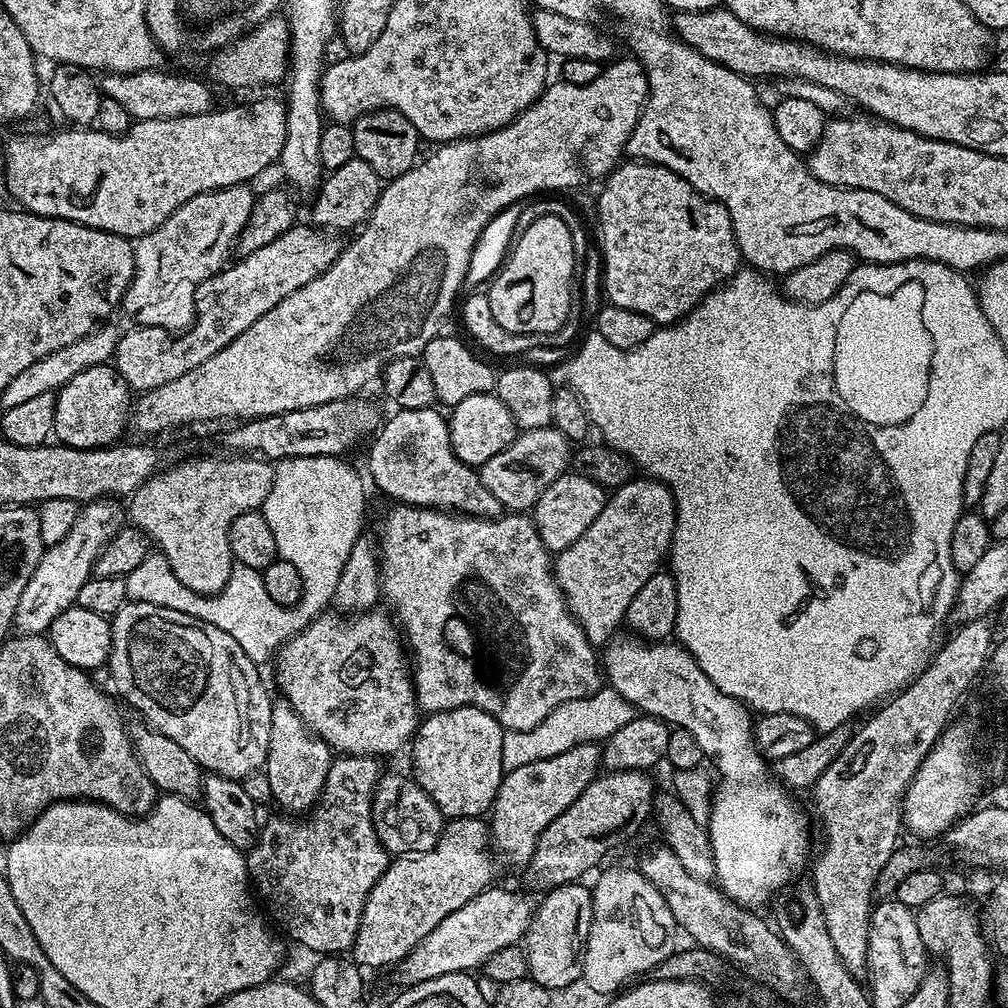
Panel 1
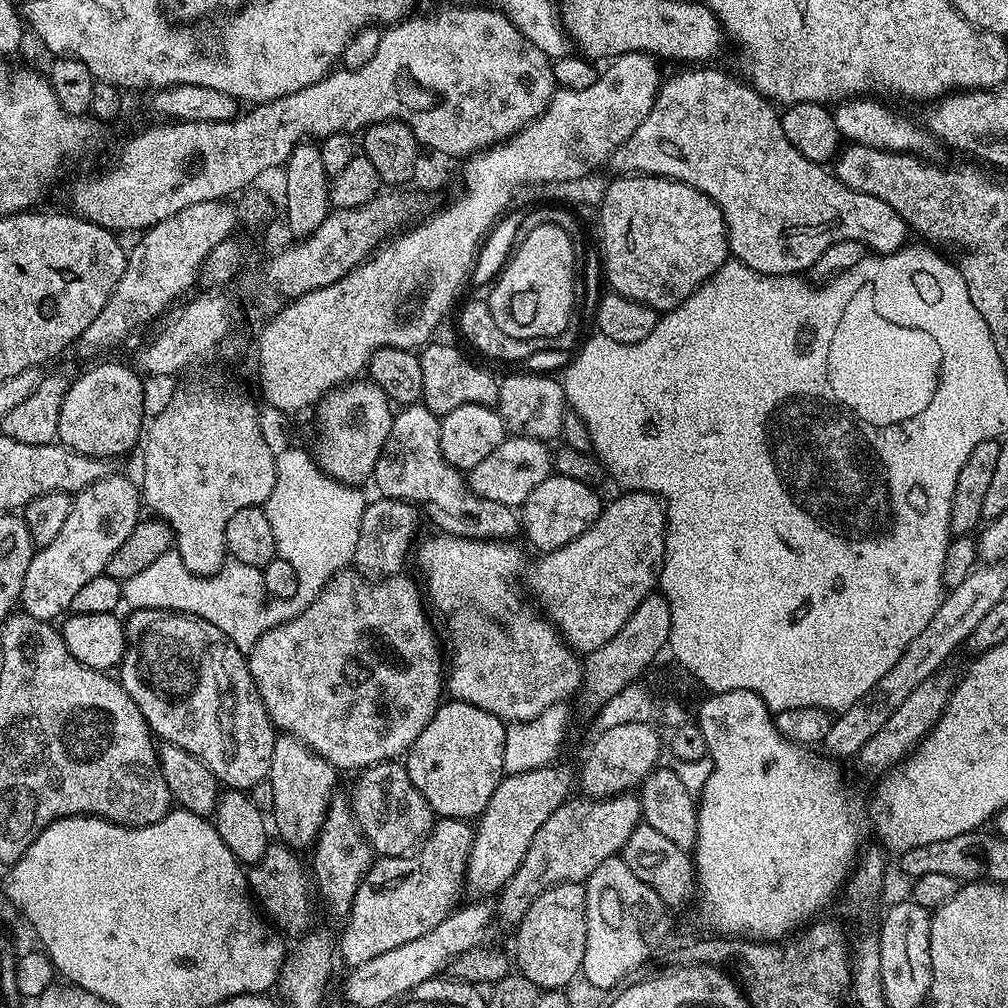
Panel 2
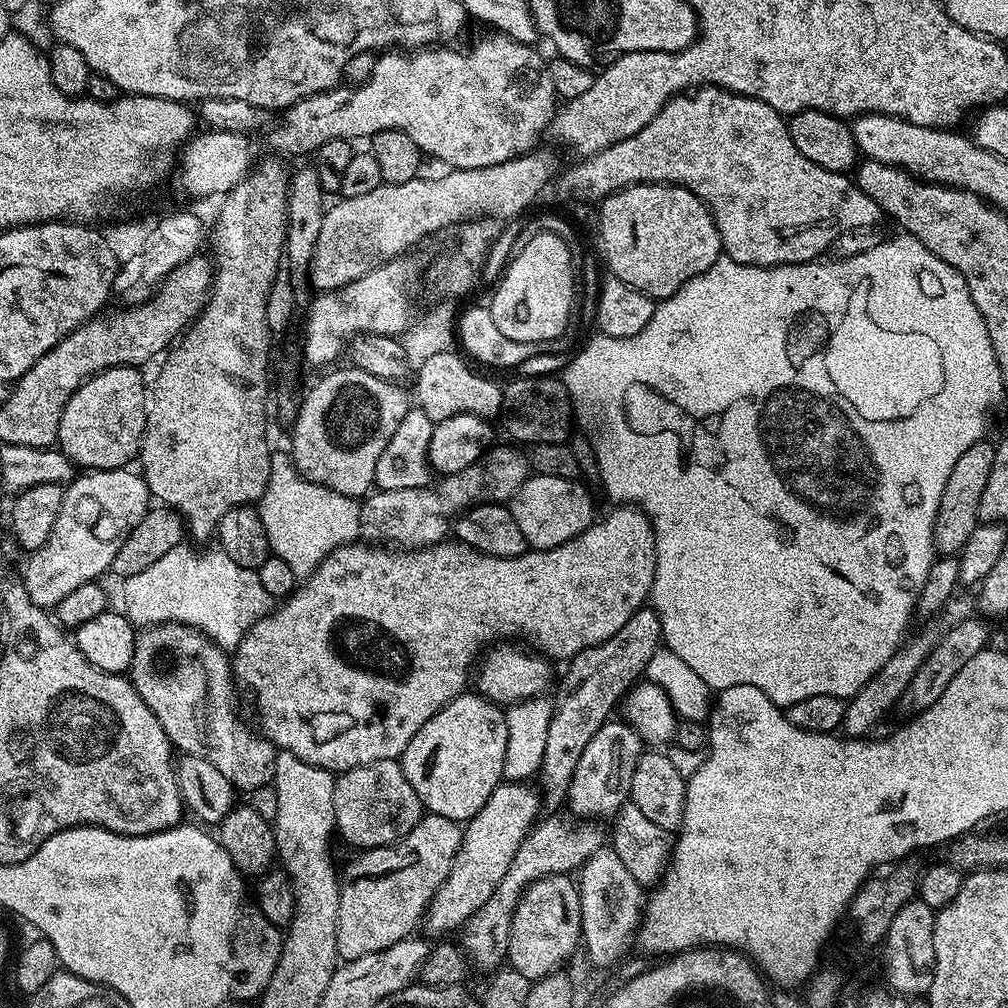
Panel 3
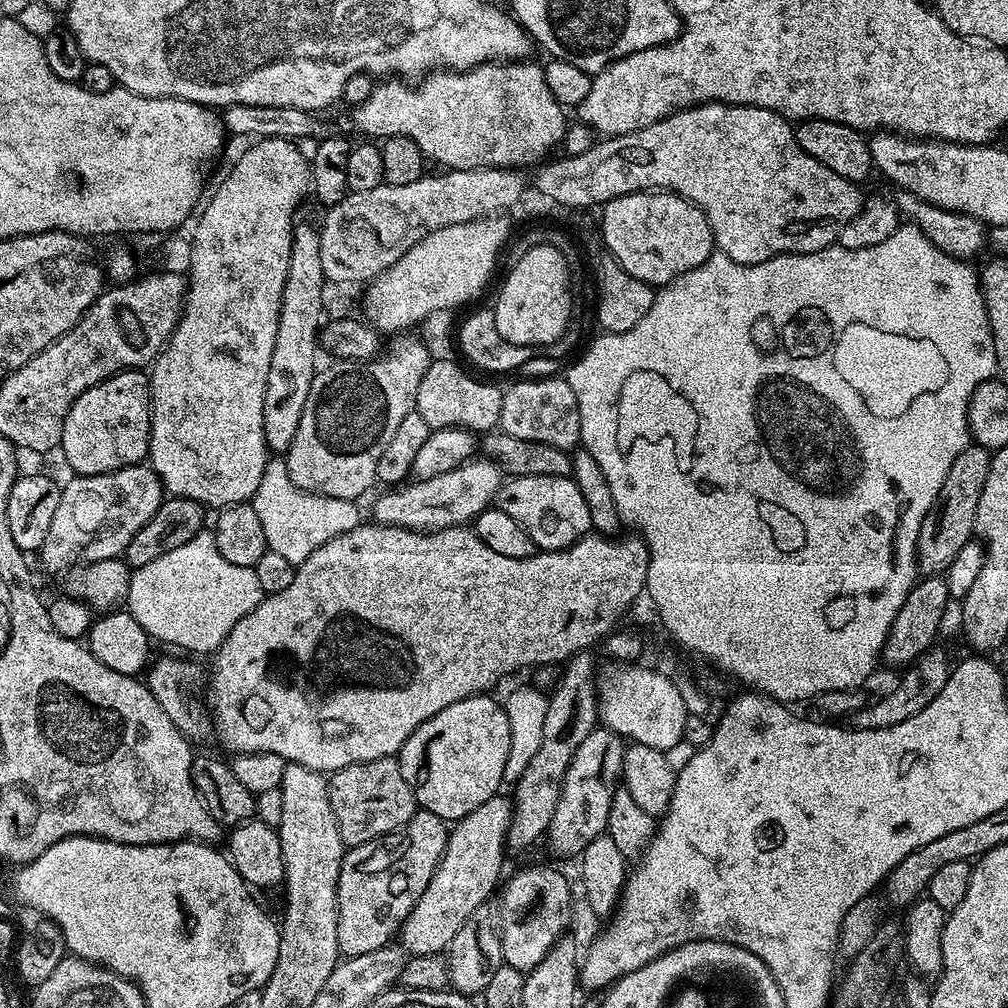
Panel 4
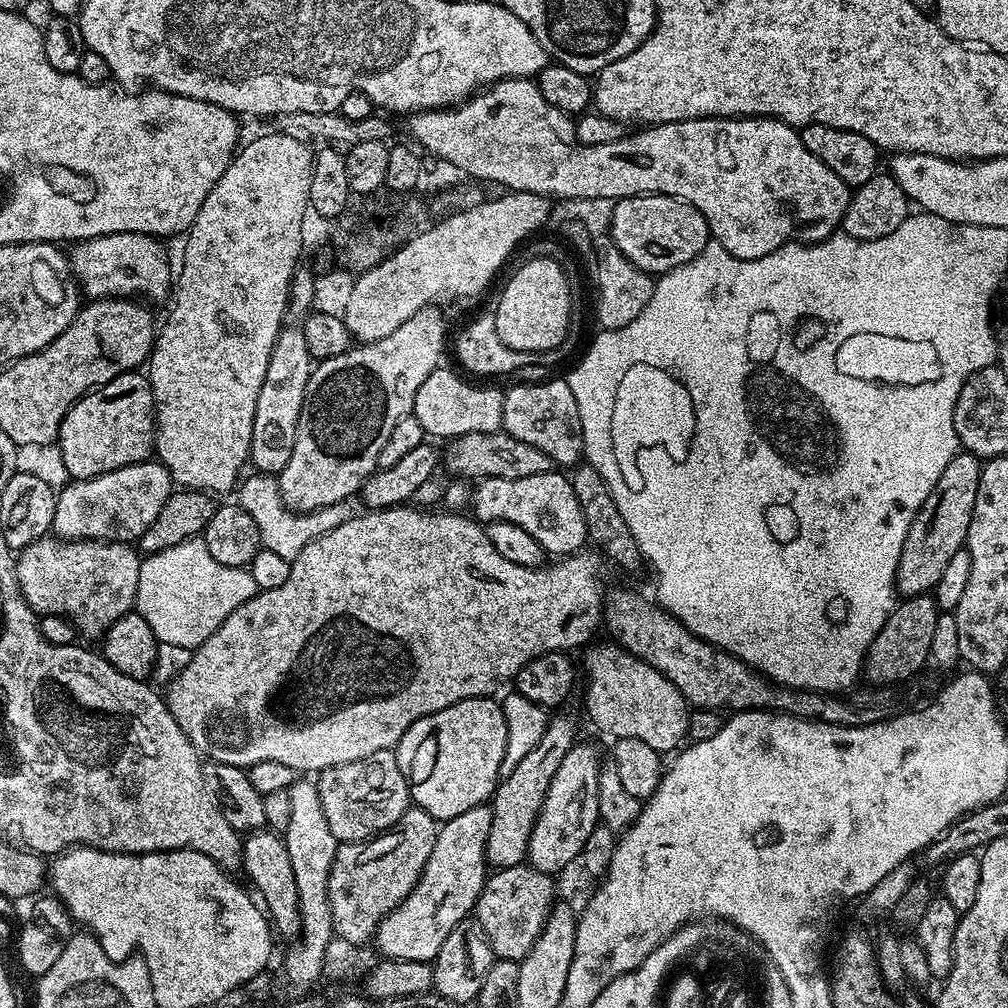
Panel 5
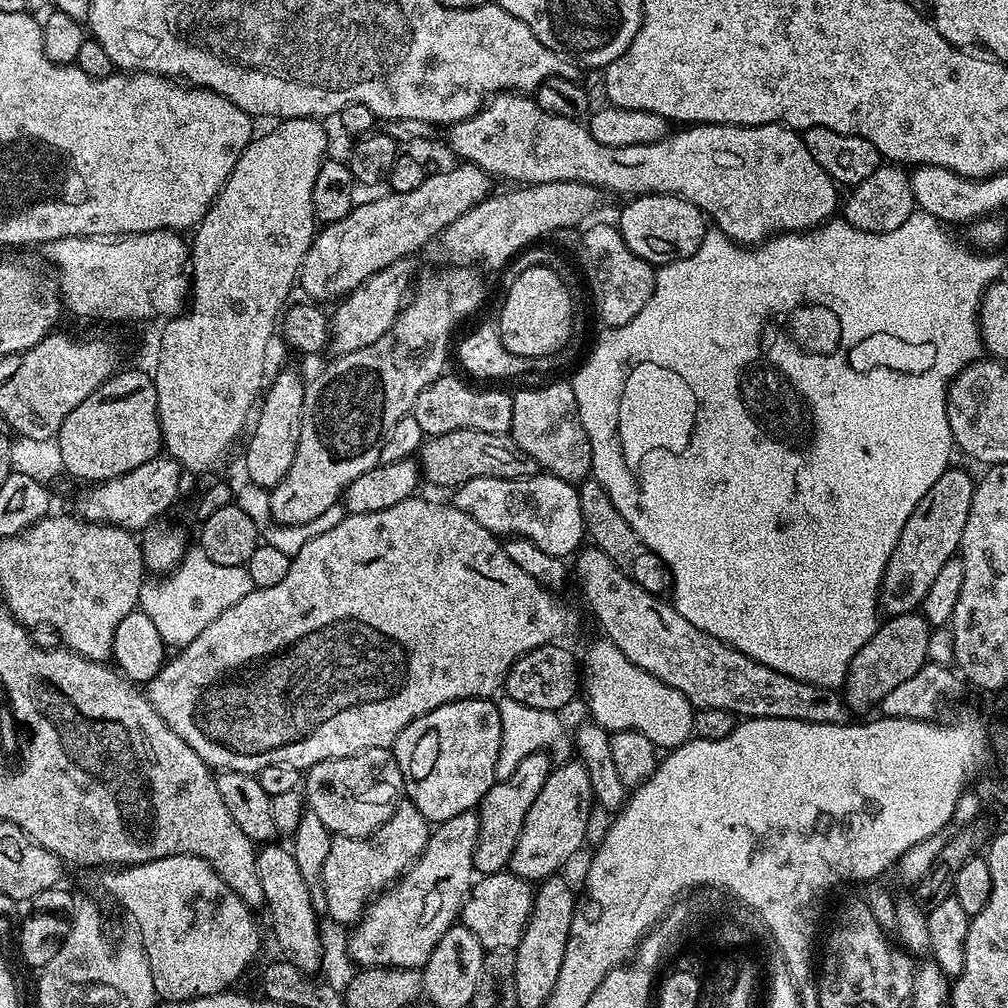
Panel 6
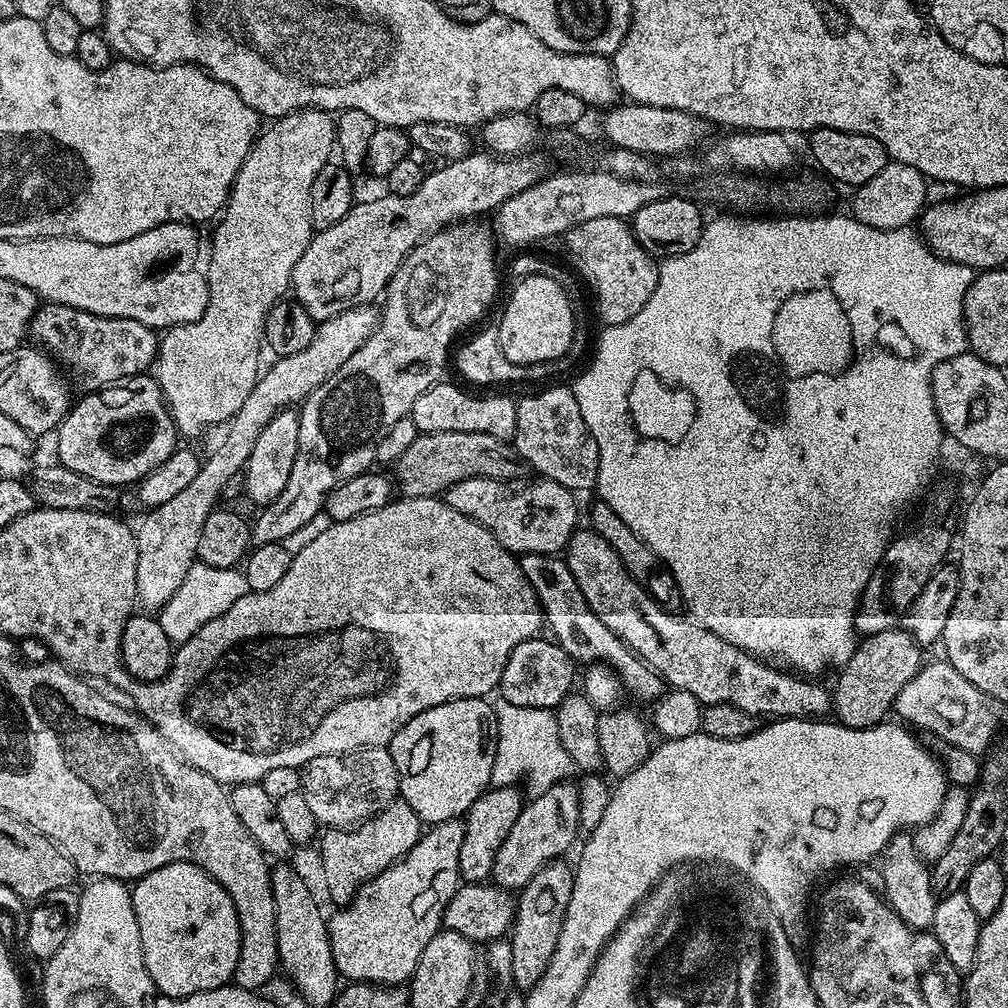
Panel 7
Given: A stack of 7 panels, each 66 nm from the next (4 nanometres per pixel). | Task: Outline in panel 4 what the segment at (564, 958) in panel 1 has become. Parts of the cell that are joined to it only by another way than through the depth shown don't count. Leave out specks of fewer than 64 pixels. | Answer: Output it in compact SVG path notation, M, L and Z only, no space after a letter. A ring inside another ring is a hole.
M540 864L534 865L533 868L524 868L507 880L508 877L498 892L498 897L500 896L498 931L502 942L502 954L506 964L514 966L514 970L527 974L530 970L534 970L534 966L538 966L538 962L542 962L542 958L546 958L554 942L558 942L561 936L569 931L568 923L572 920L572 888L558 869L543 868Z

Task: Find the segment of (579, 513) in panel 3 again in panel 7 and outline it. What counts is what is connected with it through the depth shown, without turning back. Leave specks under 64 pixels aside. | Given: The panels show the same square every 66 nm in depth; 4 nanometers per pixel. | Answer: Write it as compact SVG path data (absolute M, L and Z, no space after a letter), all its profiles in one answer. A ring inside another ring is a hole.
M466 478L466 482L458 482L454 486L450 486L447 492L443 493L442 498L450 506L454 506L454 510L458 510L458 514L466 514L466 518L470 518L474 522L478 522L486 530L490 530L494 534L494 538L498 538L498 542L502 542L502 546L507 552L513 554L523 554L533 552L534 554L553 554L563 553L568 546L568 539L572 537L572 533L577 531L576 524L576 500L577 497L566 486L558 486L558 482L550 482L543 478L525 478L523 480L495 480L494 478Z

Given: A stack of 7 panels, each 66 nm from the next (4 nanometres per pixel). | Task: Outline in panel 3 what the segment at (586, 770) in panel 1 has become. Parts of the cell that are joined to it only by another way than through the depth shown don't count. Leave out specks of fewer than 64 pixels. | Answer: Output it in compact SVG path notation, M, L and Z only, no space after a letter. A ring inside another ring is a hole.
M502 782L494 794L486 798L486 806L482 806L476 817L463 825L464 837L454 858L454 866L424 913L422 928L429 932L429 937L444 938L455 928L456 931L463 929L468 919L484 905L486 898L498 890L498 882L506 878L506 870L510 870L510 862L514 862L518 846L522 846L529 828L541 815L542 796L532 786L528 782Z

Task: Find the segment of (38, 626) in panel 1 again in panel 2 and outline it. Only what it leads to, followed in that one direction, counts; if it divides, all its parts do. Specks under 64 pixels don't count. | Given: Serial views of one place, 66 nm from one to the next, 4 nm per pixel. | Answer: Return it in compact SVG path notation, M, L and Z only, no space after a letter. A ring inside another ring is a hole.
M119 474L102 478L75 493L62 531L55 536L54 542L45 548L36 548L32 553L30 570L26 570L26 578L22 582L19 607L39 620L52 622L57 619L55 616L63 617L71 609L74 594L78 594L79 588L86 586L90 578L104 575L110 554L130 538L130 530L134 530L141 519L140 489Z

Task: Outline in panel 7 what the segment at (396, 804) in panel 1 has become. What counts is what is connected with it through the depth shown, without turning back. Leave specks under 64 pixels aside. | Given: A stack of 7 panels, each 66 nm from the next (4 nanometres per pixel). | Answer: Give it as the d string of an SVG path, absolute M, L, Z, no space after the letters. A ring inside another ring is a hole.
M387 747L359 748L353 752L342 754L322 754L310 762L306 762L300 769L300 793L305 796L311 813L314 814L317 825L328 828L355 828L364 820L369 820L400 794L400 779L398 770L394 766L394 758Z

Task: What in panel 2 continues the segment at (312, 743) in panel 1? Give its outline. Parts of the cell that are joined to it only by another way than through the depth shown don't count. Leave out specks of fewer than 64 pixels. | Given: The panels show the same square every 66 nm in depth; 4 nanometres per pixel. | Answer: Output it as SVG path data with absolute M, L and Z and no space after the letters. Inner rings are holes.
M287 734L277 735L274 754L270 757L270 774L267 778L274 788L274 804L270 816L274 821L275 831L276 828L280 831L279 839L289 848L311 849L315 845L320 829L324 826L328 804L337 791L336 776L338 769L330 762L326 762L326 758L306 747L298 738Z

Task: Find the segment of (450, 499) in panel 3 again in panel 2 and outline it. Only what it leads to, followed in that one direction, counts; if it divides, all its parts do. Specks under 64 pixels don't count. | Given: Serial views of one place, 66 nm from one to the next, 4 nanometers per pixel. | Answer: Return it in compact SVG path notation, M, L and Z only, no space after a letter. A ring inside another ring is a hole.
M509 435L487 458L467 473L466 484L473 496L490 498L490 502L502 502L502 506L519 509L530 498L534 486L542 486L546 478L553 475L553 449L545 441ZM376 498L376 501L365 503L362 514L362 526L358 526L358 546L352 555L355 571L365 578L387 578L399 573L404 564L404 555L409 555L413 547L412 535L420 524L421 513L417 505L409 504L406 500L389 500L387 498Z

